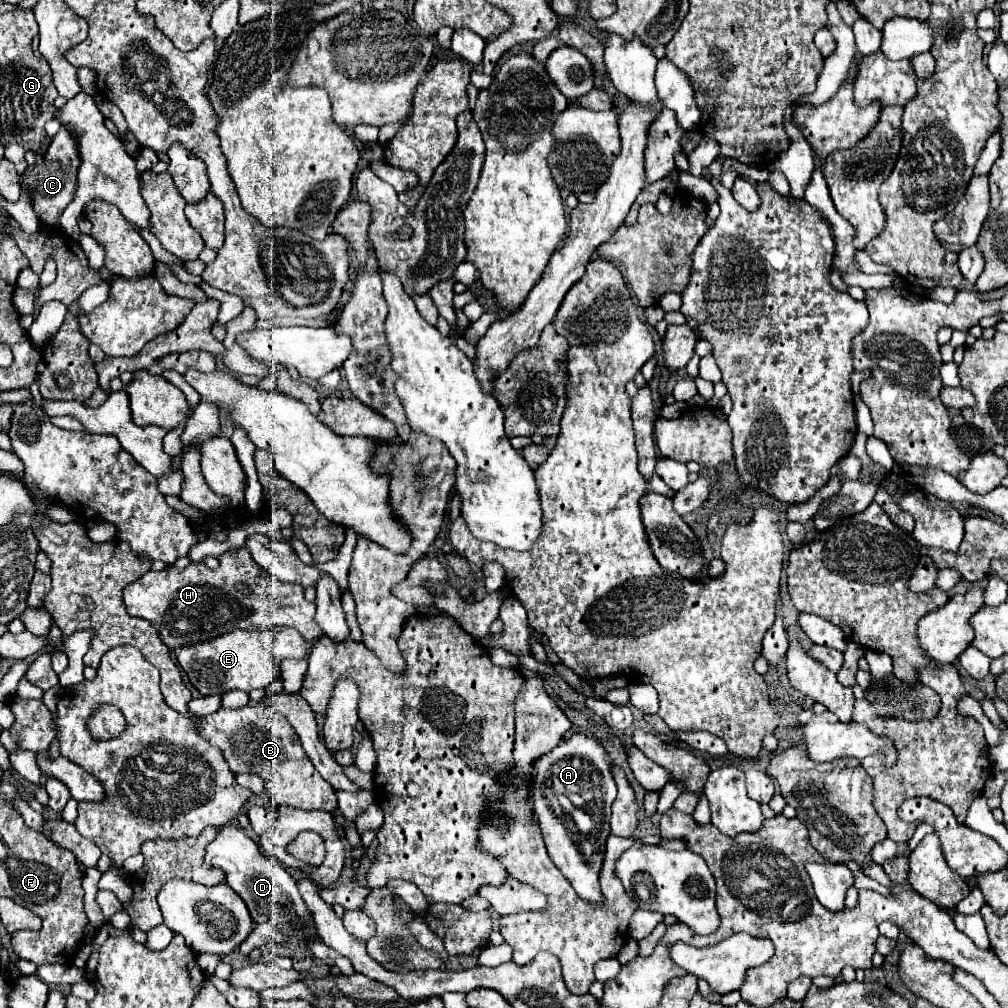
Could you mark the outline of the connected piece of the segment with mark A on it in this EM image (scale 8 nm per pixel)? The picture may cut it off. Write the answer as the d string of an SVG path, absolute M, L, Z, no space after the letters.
M572 734L570 738L556 744L550 752L534 760L534 782L532 782L532 804L534 816L540 824L542 838L552 862L570 880L572 888L586 900L602 900L598 886L598 870L602 868L606 838L610 834L610 806L616 800L616 782L612 778L612 766L608 752L594 738L586 734Z

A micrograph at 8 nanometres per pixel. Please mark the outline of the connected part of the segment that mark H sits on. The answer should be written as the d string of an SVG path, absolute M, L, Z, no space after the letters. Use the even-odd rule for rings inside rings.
M246 548L224 552L218 560L220 566L216 570L206 568L204 562L194 562L188 568L168 566L162 572L150 570L140 580L126 586L124 602L128 614L148 620L170 648L204 642L236 628L262 632L274 626L292 626L306 642L316 642L322 636L322 630L318 630L318 624L314 622L316 604L304 598L302 586L270 578L270 574L252 560ZM238 582L250 586L250 598L234 590L234 584Z

